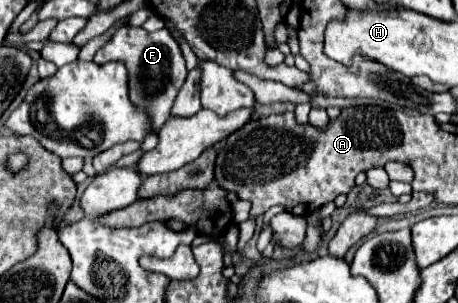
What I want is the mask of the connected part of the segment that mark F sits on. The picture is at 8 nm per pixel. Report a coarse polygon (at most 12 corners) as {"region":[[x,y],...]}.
{"region":[[120,28],[94,62],[124,60],[130,98],[154,130],[188,74],[164,28]]}

